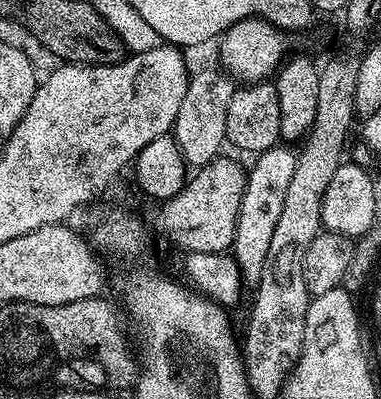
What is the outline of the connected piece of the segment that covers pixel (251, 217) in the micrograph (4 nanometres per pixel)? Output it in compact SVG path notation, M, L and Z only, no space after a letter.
M274 147L266 153L256 154L257 161L248 170L243 191L243 203L239 207L235 239L231 250L237 261L241 276L246 282L256 283L263 275L263 263L267 263L267 250L271 248L271 234L275 232L275 223L279 220L279 211L283 211L283 195L295 175L297 153L289 147Z

